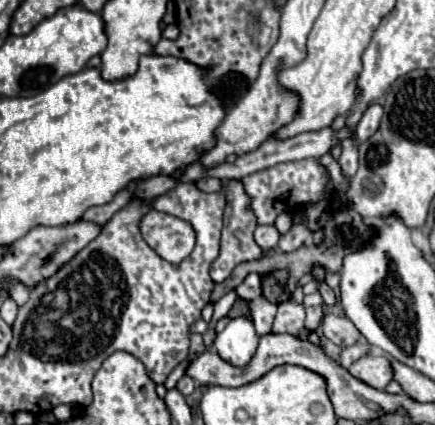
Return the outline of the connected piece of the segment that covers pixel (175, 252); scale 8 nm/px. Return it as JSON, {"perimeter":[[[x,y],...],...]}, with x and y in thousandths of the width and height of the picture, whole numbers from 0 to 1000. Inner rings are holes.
{"perimeter":[[[343,496],[320,534],[338,576],[398,624],[411,624],[448,581],[448,544],[439,529],[398,506]]]}

